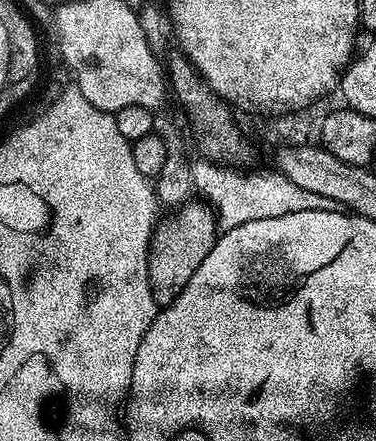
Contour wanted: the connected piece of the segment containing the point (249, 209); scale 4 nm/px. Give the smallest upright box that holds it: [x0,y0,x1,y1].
[192,159,340,230]

